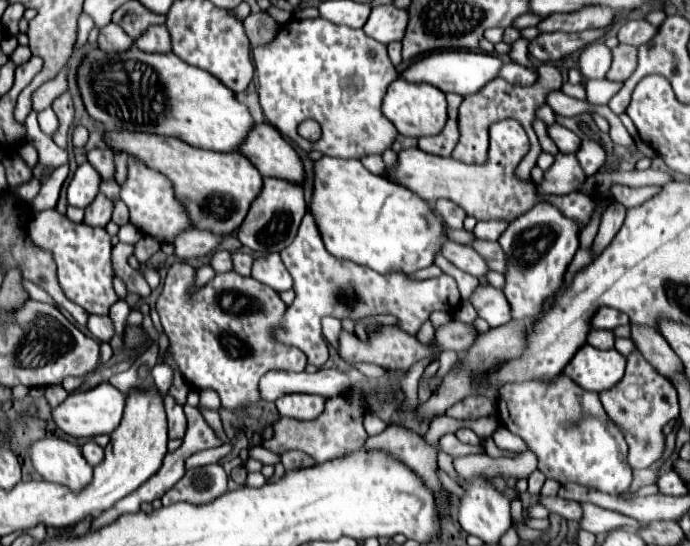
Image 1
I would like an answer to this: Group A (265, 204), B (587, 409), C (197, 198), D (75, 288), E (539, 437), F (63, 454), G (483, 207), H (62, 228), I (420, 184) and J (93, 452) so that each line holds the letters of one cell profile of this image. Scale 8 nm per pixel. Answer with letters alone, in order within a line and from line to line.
A
B E
C
D H
F
G I
J

